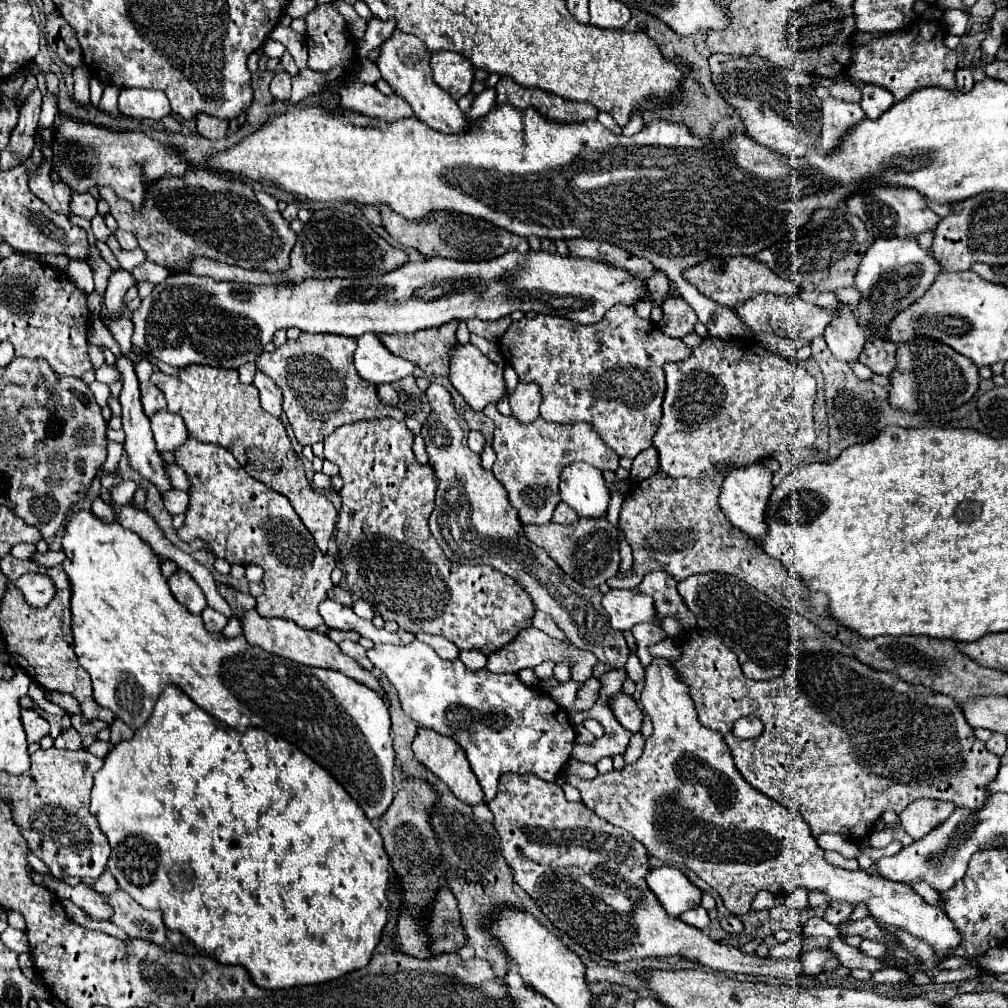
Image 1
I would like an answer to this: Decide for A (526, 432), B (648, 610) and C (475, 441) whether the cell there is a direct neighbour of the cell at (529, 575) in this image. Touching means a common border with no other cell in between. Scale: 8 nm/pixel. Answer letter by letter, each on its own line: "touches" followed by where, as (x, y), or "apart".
A: touches (508, 497)
B: touches (609, 616)
C: touches (469, 446)

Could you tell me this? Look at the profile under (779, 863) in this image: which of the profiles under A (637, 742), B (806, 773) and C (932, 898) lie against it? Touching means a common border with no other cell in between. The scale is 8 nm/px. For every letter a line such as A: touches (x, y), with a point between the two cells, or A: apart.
A: touches (639, 756)
B: touches (732, 757)
C: touches (922, 898)

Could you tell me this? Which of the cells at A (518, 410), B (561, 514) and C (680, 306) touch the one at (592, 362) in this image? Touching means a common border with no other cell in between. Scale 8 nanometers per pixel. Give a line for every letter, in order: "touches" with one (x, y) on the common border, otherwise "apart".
A: touches (538, 392)
B: apart
C: touches (665, 333)

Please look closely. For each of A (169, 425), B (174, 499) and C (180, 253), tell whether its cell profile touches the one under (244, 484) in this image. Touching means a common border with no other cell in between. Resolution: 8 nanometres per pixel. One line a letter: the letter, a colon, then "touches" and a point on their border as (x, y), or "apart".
A: touches (181, 445)
B: touches (188, 503)
C: apart

